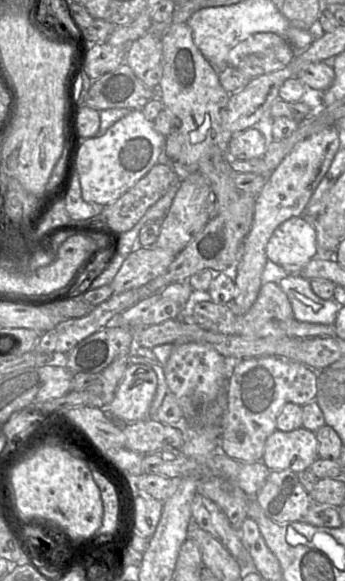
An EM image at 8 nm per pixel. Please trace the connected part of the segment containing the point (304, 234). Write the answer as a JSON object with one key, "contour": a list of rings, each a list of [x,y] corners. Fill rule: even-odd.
{"contour":[[[303,216],[279,225],[266,246],[266,257],[277,265],[306,265],[317,253],[316,229]]]}

